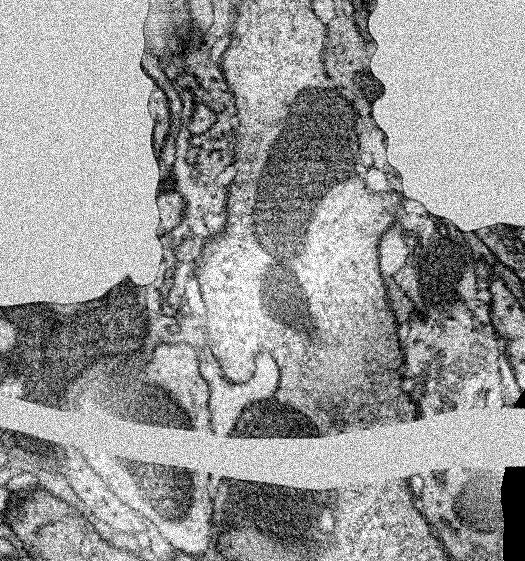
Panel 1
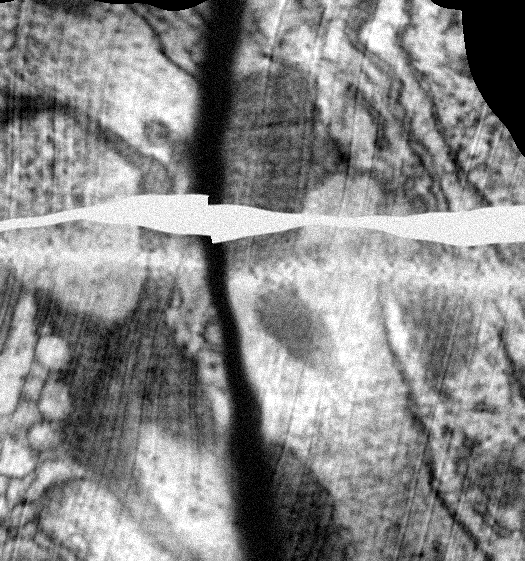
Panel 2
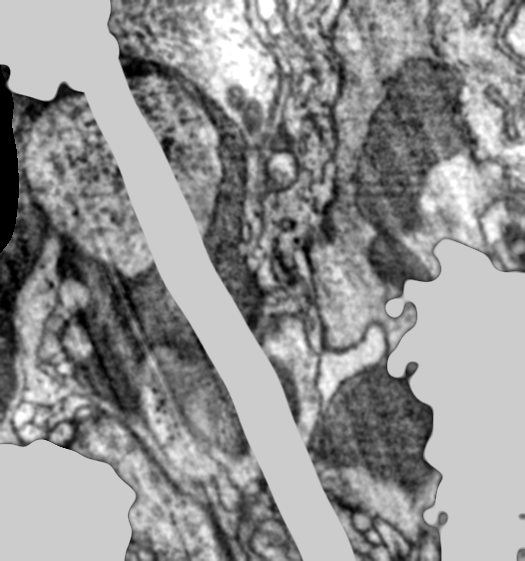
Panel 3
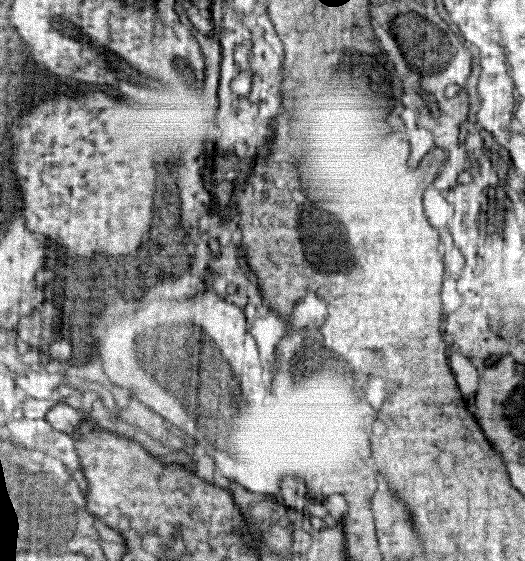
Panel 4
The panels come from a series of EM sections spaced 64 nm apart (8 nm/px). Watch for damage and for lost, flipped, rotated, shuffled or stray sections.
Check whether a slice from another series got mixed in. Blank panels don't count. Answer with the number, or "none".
none

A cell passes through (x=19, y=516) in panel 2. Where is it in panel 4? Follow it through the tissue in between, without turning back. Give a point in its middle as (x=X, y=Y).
(x=63, y=417)

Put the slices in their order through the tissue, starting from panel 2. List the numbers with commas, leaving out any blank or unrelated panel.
2, 3, 1, 4

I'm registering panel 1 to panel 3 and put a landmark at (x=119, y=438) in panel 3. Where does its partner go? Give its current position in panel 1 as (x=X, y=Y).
(x=51, y=506)

